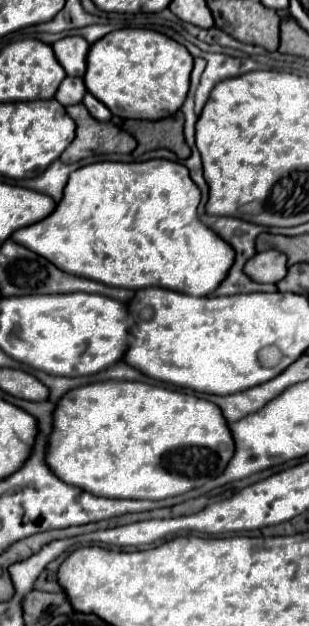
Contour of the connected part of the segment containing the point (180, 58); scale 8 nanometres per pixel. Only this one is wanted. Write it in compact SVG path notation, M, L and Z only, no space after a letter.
M123 28L109 32L97 40L87 54L85 86L95 98L99 98L115 116L119 118L139 118L139 120L159 120L175 114L189 92L189 76L193 70L193 56L187 48L155 30L143 28Z

